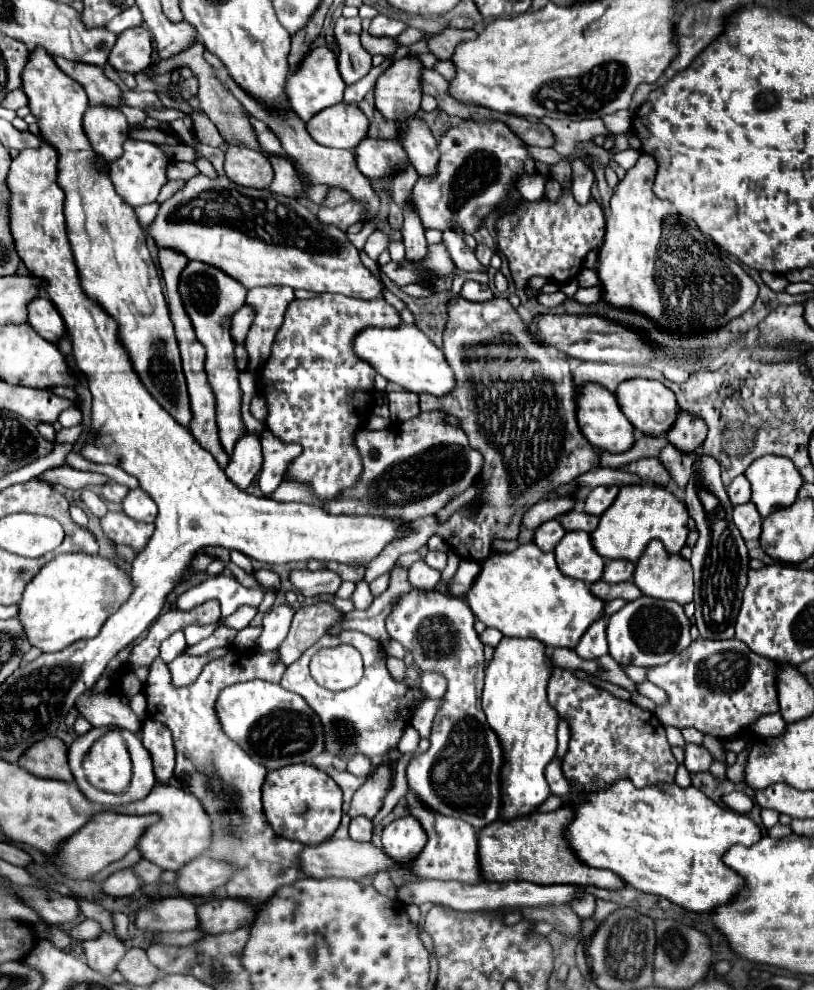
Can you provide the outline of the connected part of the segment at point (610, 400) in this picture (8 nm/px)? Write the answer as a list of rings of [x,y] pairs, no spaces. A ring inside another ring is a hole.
[[[586,383],[584,387],[576,389],[576,419],[582,435],[600,451],[622,453],[622,451],[628,451],[634,443],[632,423],[620,411],[616,397],[598,383]]]

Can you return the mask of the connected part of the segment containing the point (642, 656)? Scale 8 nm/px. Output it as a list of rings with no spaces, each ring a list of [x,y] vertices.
[[[640,597],[618,613],[608,617],[608,653],[622,667],[626,665],[644,665],[658,667],[668,663],[674,655],[684,651],[690,645],[690,621],[684,615],[682,605],[674,601],[662,601],[654,597]]]

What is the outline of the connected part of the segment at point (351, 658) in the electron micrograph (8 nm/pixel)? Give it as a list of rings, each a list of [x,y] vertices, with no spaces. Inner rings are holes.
[[[350,645],[320,649],[310,661],[314,681],[330,691],[354,687],[362,679],[362,657]]]

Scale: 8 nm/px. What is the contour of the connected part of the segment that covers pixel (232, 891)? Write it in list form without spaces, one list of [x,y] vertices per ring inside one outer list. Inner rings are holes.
[[[232,647],[230,653],[206,663],[200,677],[190,687],[160,689],[160,691],[156,691],[158,705],[148,705],[148,717],[154,721],[162,721],[172,731],[174,749],[176,749],[176,779],[186,777],[186,783],[188,783],[186,789],[202,801],[202,805],[206,807],[206,813],[212,817],[214,843],[212,843],[212,849],[208,855],[228,861],[236,867],[234,877],[226,885],[228,895],[250,899],[250,903],[262,903],[262,901],[270,899],[280,887],[290,885],[298,879],[300,867],[302,867],[300,853],[302,853],[304,845],[278,837],[272,831],[272,827],[268,825],[266,815],[262,811],[262,799],[260,799],[262,783],[264,783],[264,777],[268,771],[262,765],[254,763],[250,759],[250,755],[246,755],[246,751],[242,751],[232,739],[228,739],[224,735],[224,731],[220,731],[218,719],[214,719],[214,701],[216,701],[216,695],[232,683],[242,683],[242,681],[252,681],[252,679],[280,683],[284,671],[286,671],[286,665],[282,663],[278,651],[266,651],[266,653],[254,651],[254,655],[252,655],[252,653],[244,653],[236,647]]]

